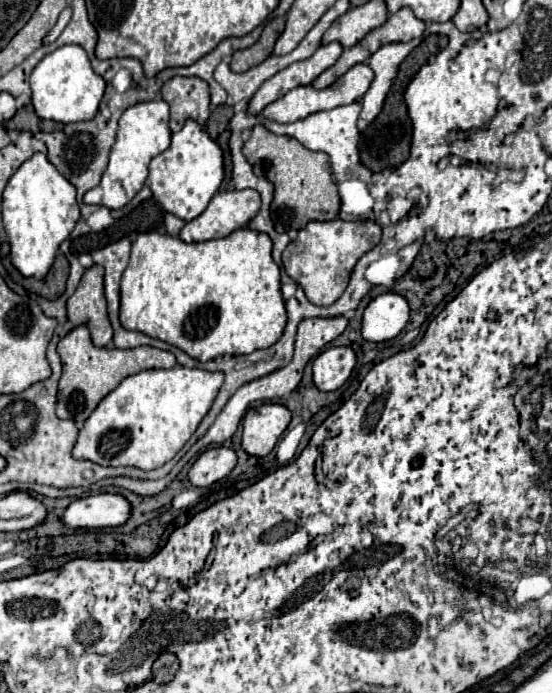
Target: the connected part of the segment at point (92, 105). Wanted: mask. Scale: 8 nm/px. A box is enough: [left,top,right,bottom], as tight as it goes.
[29,46,105,124]

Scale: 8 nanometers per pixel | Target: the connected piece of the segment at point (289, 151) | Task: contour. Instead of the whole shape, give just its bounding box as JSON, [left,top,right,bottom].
[243,124,339,232]

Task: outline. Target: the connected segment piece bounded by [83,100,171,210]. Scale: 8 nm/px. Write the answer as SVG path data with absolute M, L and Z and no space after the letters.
M151 100L141 102L123 112L119 118L119 132L117 140L109 154L109 166L93 190L89 190L83 198L85 204L97 204L111 210L119 210L133 200L133 196L143 188L149 176L149 162L153 156L167 150L171 144L171 130L169 130L169 104L165 100Z

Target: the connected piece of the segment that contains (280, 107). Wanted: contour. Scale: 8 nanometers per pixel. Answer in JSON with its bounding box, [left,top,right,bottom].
[263,64,375,124]

